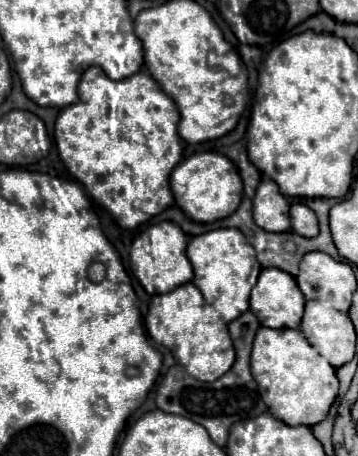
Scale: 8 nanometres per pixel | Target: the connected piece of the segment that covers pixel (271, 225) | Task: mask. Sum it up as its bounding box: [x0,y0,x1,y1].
[253,180,291,232]

